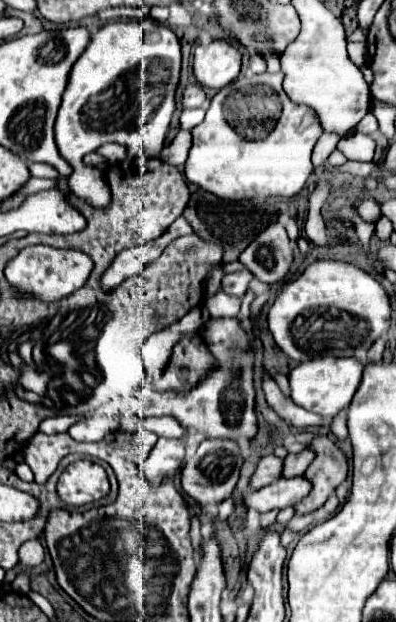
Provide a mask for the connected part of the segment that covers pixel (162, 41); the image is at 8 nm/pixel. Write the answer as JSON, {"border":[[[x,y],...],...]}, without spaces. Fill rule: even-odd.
{"border":[[[118,21],[118,23],[108,23],[108,25],[104,25],[94,37],[92,37],[92,41],[88,43],[88,47],[86,47],[86,51],[78,57],[78,61],[74,63],[74,67],[72,67],[72,71],[70,71],[70,79],[68,79],[68,87],[66,87],[66,91],[64,91],[64,97],[62,97],[62,105],[60,105],[60,109],[58,109],[58,117],[56,117],[56,127],[54,127],[54,131],[56,131],[56,135],[58,135],[58,151],[60,151],[60,155],[74,167],[74,173],[70,175],[70,191],[74,193],[74,195],[78,195],[80,199],[86,199],[86,203],[92,203],[94,207],[106,207],[108,203],[110,203],[110,187],[108,187],[108,183],[104,181],[104,175],[96,169],[96,167],[92,167],[92,165],[88,165],[88,163],[84,163],[84,157],[88,155],[88,153],[92,153],[92,151],[96,151],[98,147],[102,147],[104,143],[120,143],[120,145],[124,145],[126,149],[128,149],[128,155],[132,155],[132,157],[138,157],[138,155],[146,155],[146,157],[160,157],[160,151],[162,151],[162,143],[164,143],[164,137],[166,137],[166,131],[168,131],[168,125],[170,125],[170,119],[172,119],[172,113],[174,113],[174,91],[176,91],[176,85],[178,85],[178,77],[180,77],[180,59],[182,59],[182,55],[180,55],[180,41],[178,41],[178,37],[168,29],[168,27],[164,27],[164,25],[154,25],[152,21],[128,21],[128,23],[122,23],[122,21]]]}

